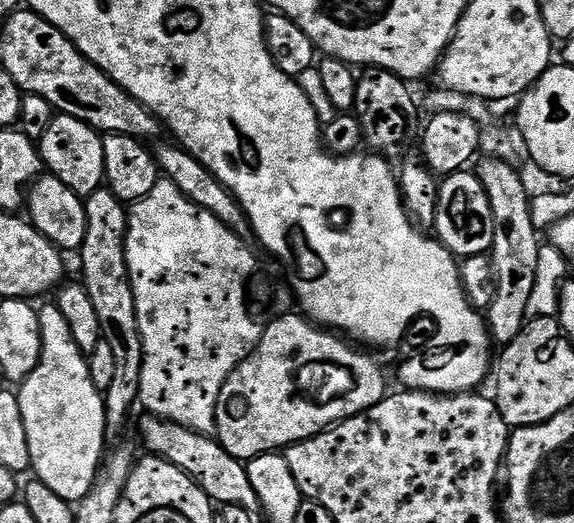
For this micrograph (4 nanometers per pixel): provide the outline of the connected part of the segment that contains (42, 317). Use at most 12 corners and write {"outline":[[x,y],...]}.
{"outline":[[56,304],[17,393],[31,469],[79,503],[107,453],[105,398]]}

